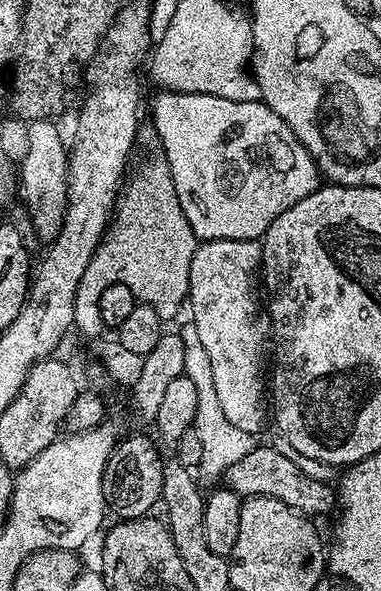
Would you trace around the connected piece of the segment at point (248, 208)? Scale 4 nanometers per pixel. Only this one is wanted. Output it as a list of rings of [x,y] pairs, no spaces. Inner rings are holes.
[[[183,91],[157,92],[154,99],[154,131],[162,142],[166,168],[170,171],[176,197],[192,233],[199,241],[217,239],[261,240],[266,230],[296,201],[304,201],[320,185],[318,166],[314,158],[300,145],[288,129],[284,117],[276,117],[268,104],[261,101],[228,101],[204,93]]]

